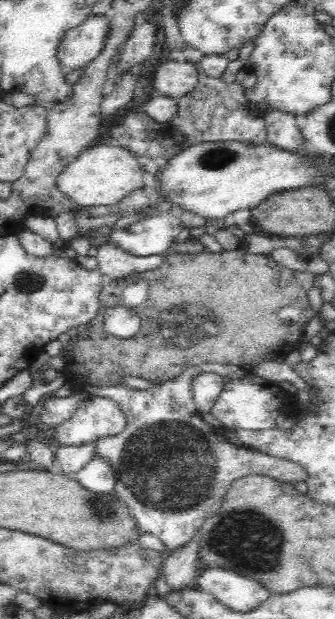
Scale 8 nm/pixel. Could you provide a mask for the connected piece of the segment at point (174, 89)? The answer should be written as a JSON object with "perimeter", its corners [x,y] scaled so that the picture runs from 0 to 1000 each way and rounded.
{"perimeter":[[[546,95],[475,103],[463,120],[463,142],[493,157],[528,160],[573,149],[591,136],[597,110]]]}

